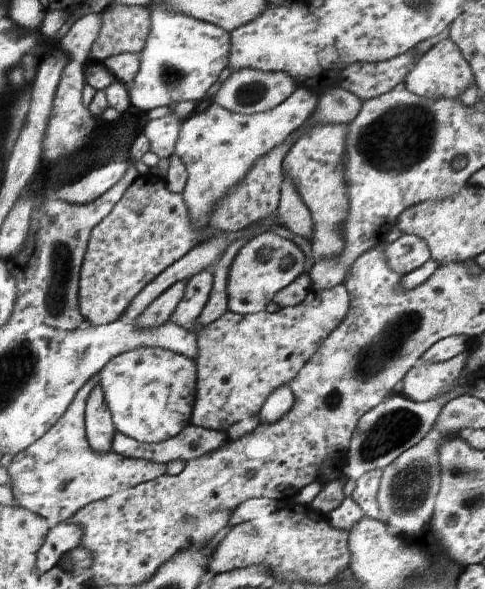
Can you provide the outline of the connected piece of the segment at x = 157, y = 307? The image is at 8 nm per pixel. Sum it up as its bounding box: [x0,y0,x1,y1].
[133,280,188,329]

